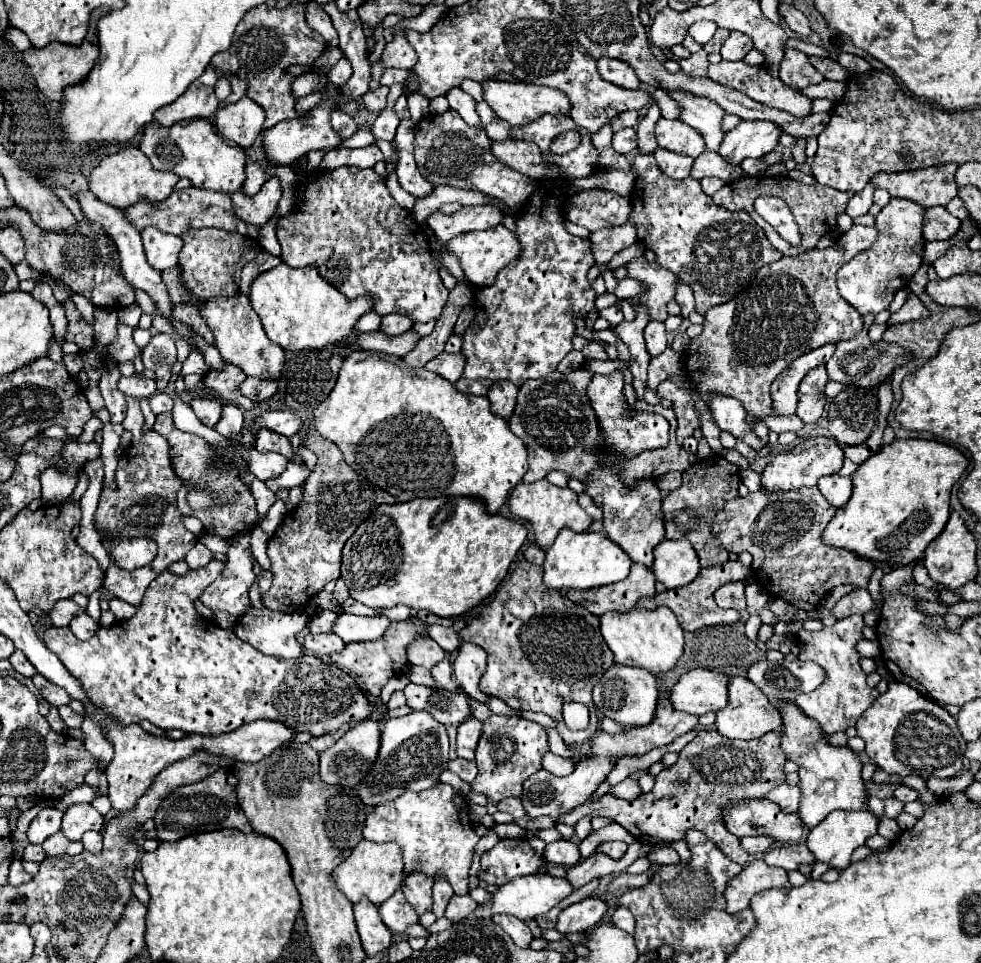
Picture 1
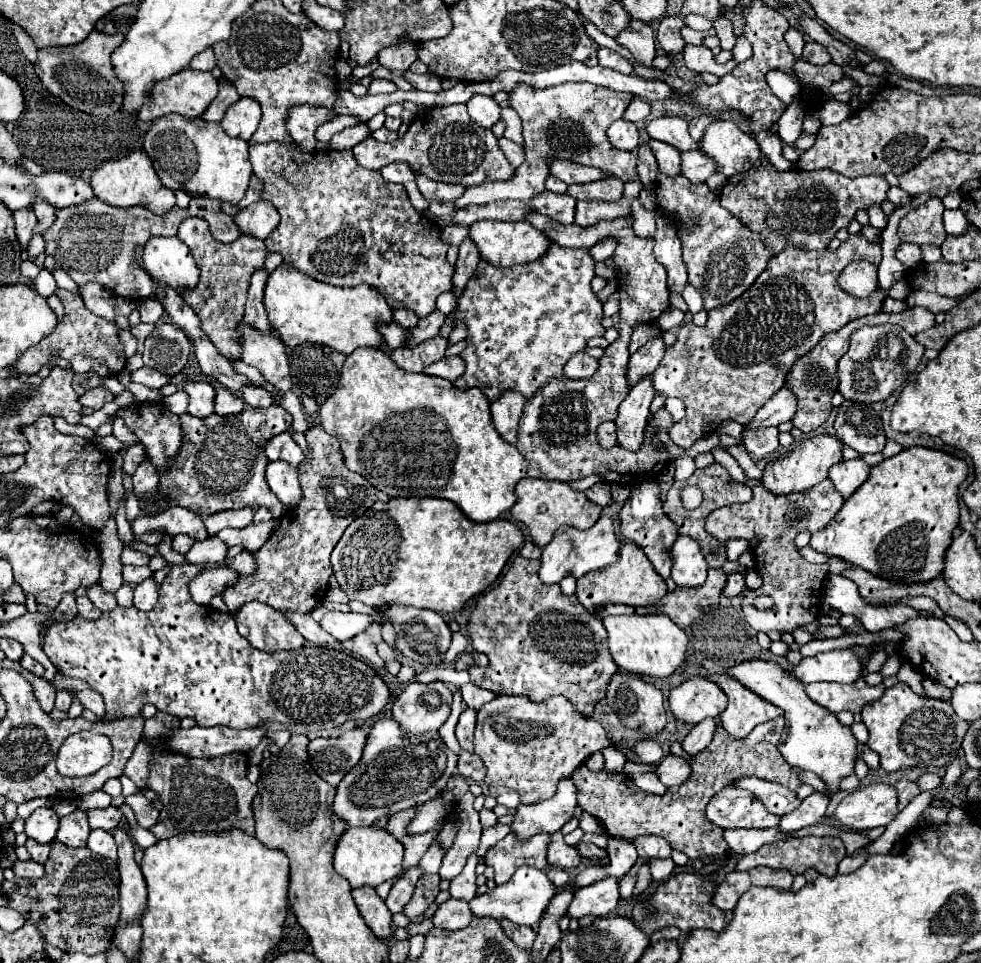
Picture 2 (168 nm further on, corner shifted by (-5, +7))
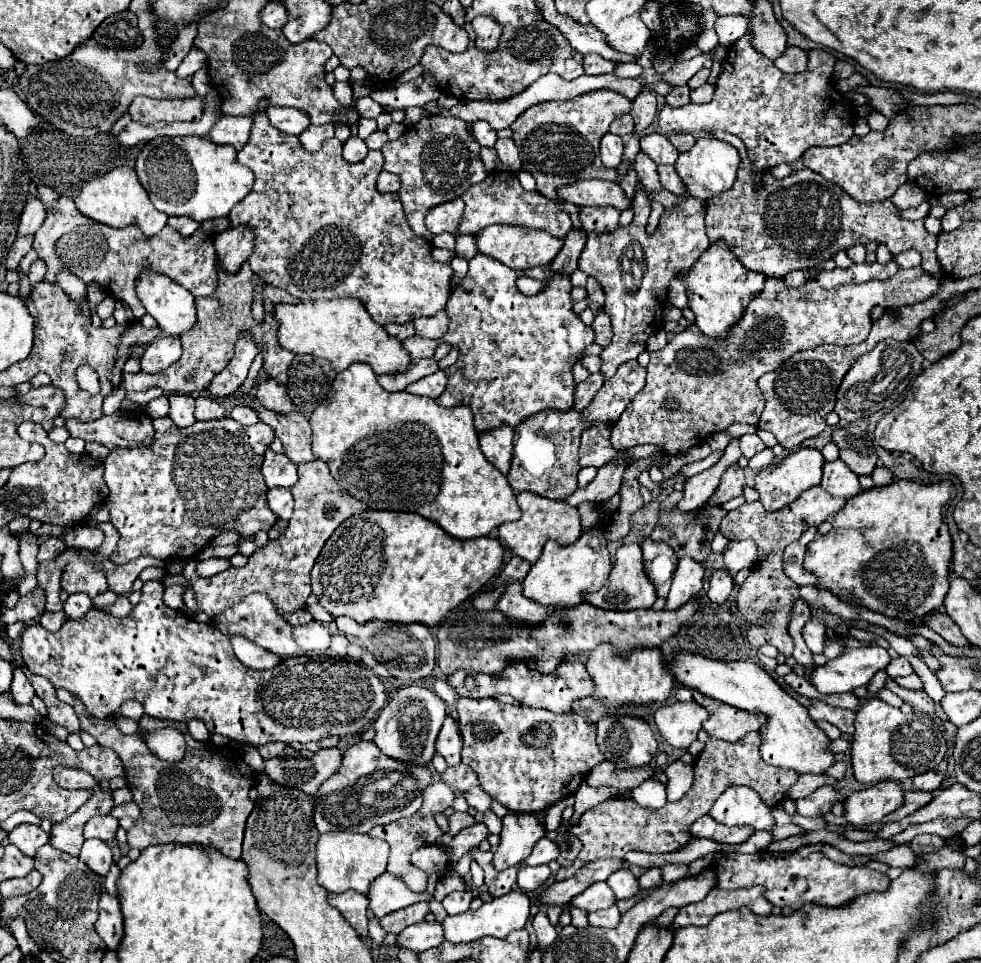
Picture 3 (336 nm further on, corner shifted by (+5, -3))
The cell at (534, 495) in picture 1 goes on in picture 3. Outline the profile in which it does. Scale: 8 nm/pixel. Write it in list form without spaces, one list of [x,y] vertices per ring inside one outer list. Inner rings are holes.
[[[517,493],[517,505],[521,507],[523,517],[515,523],[501,525],[499,539],[505,543],[505,547],[513,555],[517,555],[529,563],[533,563],[541,555],[545,541],[555,539],[561,545],[571,545],[581,535],[581,521],[579,521],[577,509],[569,507],[569,503],[565,503],[565,501],[545,499],[545,497],[535,495],[535,493]]]

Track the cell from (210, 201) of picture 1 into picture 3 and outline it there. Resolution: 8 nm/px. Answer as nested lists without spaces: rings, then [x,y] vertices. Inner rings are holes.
[[[61,197],[47,213],[45,223],[37,229],[35,251],[47,263],[47,277],[55,283],[57,271],[67,267],[85,283],[99,283],[105,291],[115,295],[119,301],[133,309],[135,319],[145,315],[145,307],[141,305],[135,283],[143,269],[151,269],[155,273],[171,277],[175,283],[181,283],[195,297],[209,297],[217,289],[217,267],[215,267],[215,247],[213,237],[203,229],[197,229],[191,237],[179,235],[173,227],[165,225],[153,239],[145,239],[139,227],[113,229],[101,223],[93,223],[85,219],[71,197]]]

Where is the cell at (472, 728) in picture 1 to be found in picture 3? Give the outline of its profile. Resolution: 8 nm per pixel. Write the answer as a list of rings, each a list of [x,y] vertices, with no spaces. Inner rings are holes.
[[[451,715],[445,717],[445,723],[437,737],[437,753],[445,757],[447,765],[459,765],[461,763],[461,739],[457,733],[457,723]]]

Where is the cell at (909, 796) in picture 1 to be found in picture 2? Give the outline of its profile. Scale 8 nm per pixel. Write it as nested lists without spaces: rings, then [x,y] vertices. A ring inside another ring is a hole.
[[[925,773],[925,775],[921,775],[921,777],[917,779],[919,791],[929,791],[929,789],[937,787],[939,783],[941,783],[941,777],[939,777],[937,773]]]

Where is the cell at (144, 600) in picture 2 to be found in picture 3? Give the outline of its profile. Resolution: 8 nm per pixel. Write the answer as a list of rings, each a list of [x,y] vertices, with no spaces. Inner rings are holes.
[[[123,595],[123,597],[119,597],[113,605],[109,605],[109,607],[105,607],[103,611],[105,613],[111,613],[113,617],[125,617],[125,615],[129,615],[129,611],[133,609],[133,605],[129,603],[129,599]]]

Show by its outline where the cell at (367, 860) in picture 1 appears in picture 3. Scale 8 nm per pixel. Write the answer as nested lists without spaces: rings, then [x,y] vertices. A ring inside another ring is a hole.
[[[333,831],[319,837],[317,843],[317,883],[325,887],[329,893],[343,893],[355,889],[359,893],[367,893],[369,883],[377,879],[387,867],[389,845],[381,839],[373,839],[369,835],[351,833],[351,831]]]

